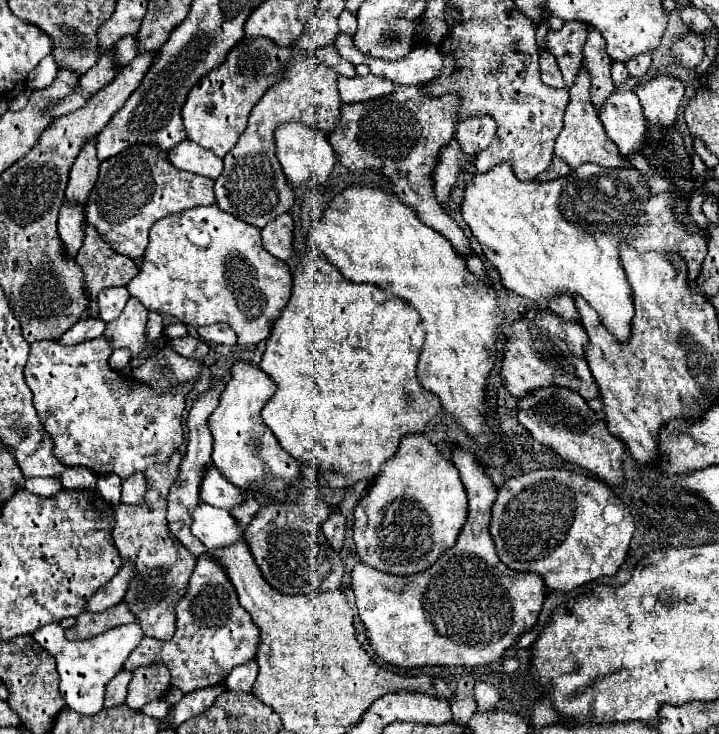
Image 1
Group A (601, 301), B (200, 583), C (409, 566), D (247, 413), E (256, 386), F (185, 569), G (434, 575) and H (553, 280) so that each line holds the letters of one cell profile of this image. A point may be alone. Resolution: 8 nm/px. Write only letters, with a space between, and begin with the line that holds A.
A H
B
C
D E
F
G

